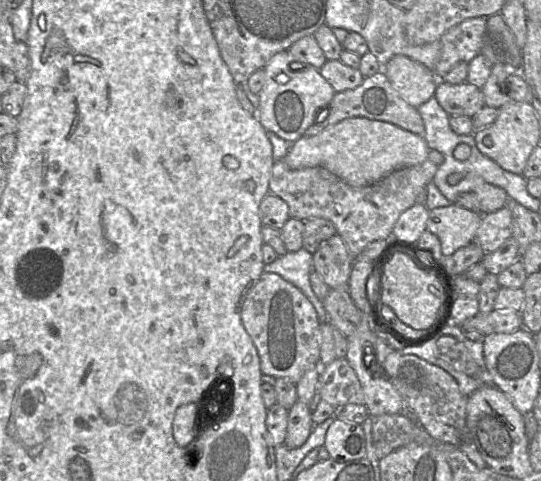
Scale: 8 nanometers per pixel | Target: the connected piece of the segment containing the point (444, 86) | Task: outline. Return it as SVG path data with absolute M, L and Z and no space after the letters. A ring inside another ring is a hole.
M439 81L435 98L450 116L472 118L486 105L481 89L468 82L449 84Z

